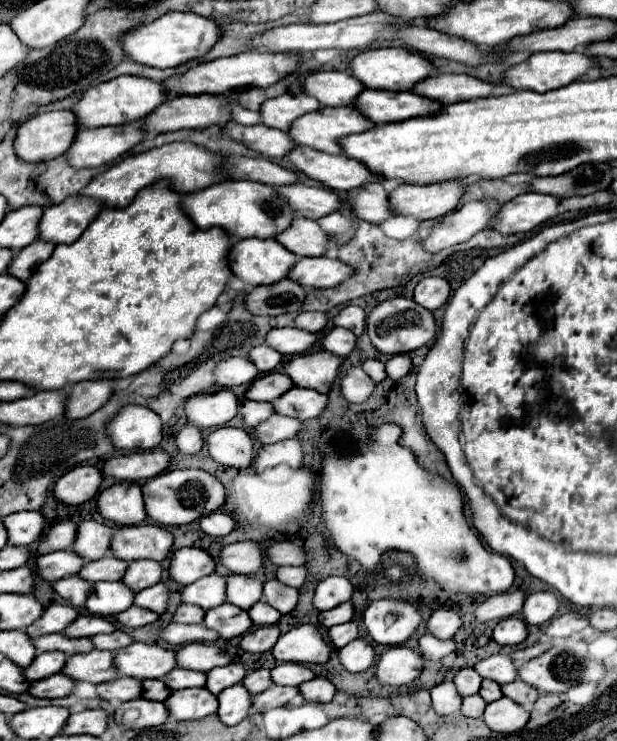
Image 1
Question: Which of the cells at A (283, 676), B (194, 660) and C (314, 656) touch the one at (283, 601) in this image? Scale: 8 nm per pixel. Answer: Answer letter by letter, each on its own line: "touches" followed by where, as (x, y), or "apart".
A: apart
B: apart
C: apart

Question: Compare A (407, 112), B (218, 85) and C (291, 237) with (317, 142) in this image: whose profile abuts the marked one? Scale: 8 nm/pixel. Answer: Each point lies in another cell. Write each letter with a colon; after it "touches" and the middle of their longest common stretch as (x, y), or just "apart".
A: touches (362, 115)
B: apart
C: apart

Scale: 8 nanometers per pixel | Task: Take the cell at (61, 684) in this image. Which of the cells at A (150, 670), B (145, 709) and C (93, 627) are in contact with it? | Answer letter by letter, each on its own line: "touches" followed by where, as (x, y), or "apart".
A: apart
B: apart
C: apart

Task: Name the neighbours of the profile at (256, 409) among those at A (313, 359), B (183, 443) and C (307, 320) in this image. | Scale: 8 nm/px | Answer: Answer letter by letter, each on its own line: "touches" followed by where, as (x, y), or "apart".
A: apart
B: apart
C: apart

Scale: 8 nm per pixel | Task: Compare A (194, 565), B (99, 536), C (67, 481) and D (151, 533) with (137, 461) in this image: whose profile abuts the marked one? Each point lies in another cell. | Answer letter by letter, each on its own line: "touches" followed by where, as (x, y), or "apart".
A: apart
B: apart
C: touches (100, 472)
D: apart

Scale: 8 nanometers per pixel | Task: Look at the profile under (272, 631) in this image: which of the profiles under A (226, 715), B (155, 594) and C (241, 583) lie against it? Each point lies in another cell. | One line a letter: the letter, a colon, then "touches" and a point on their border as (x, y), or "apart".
A: apart
B: apart
C: apart

